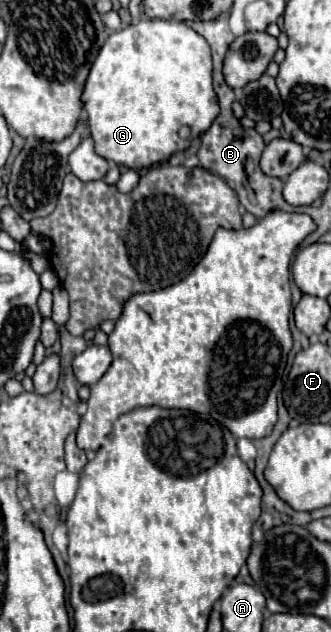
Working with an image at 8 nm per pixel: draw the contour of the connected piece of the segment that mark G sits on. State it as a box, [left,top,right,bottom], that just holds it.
[82,20,220,168]

